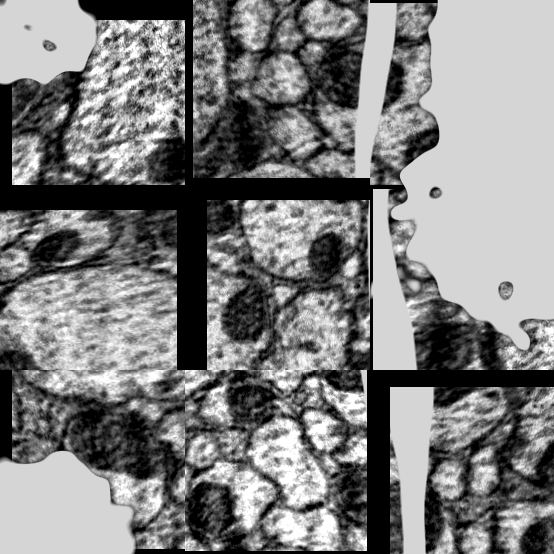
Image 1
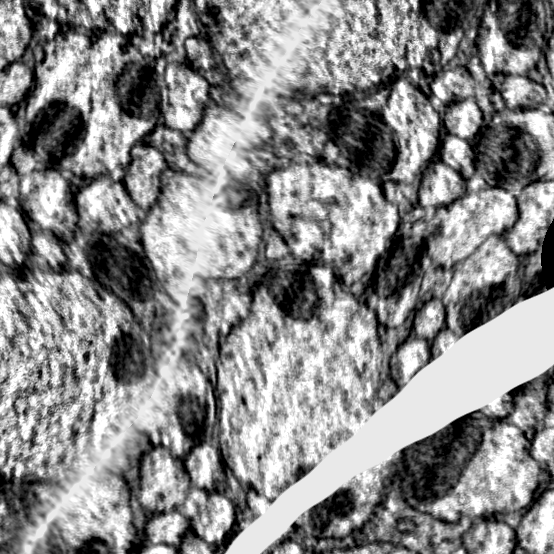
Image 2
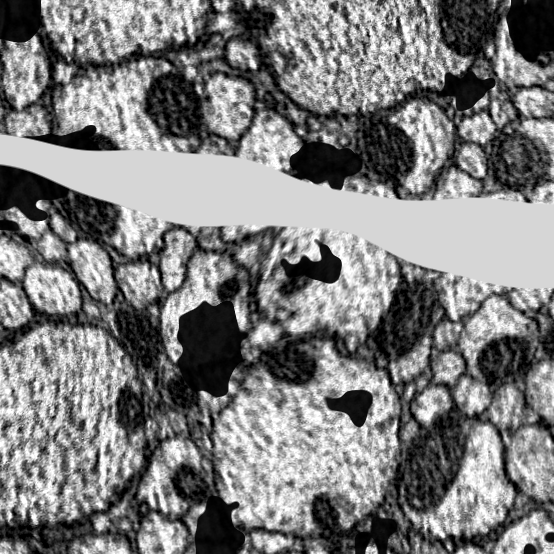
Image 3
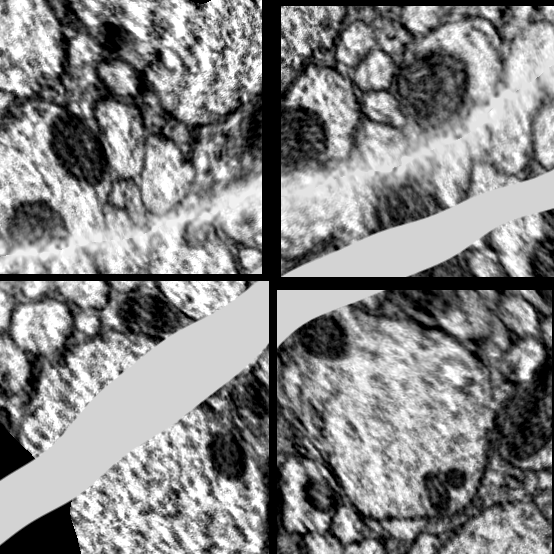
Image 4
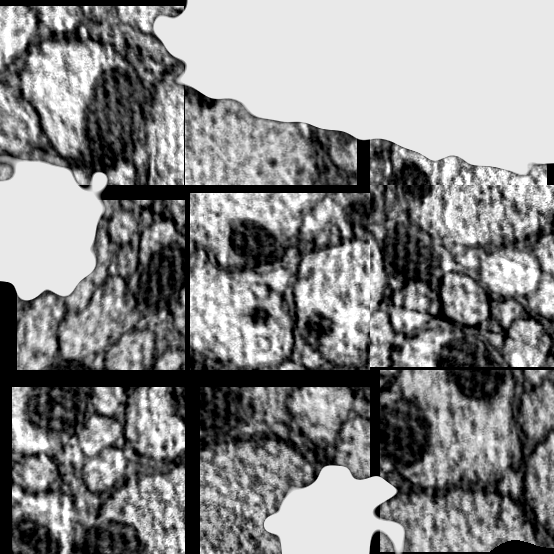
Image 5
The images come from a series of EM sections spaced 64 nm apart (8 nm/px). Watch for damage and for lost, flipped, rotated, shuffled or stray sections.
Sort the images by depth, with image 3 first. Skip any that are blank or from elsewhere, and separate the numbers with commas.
3, 5, 4, 2, 1

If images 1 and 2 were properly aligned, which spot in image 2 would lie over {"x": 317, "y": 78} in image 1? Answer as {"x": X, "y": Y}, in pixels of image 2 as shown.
{"x": 48, "y": 158}

